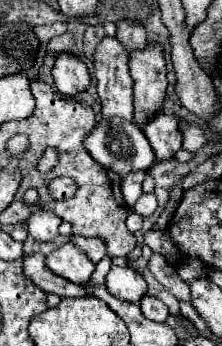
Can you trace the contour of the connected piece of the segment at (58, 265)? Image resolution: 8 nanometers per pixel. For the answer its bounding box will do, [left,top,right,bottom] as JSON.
[47,243,95,285]

